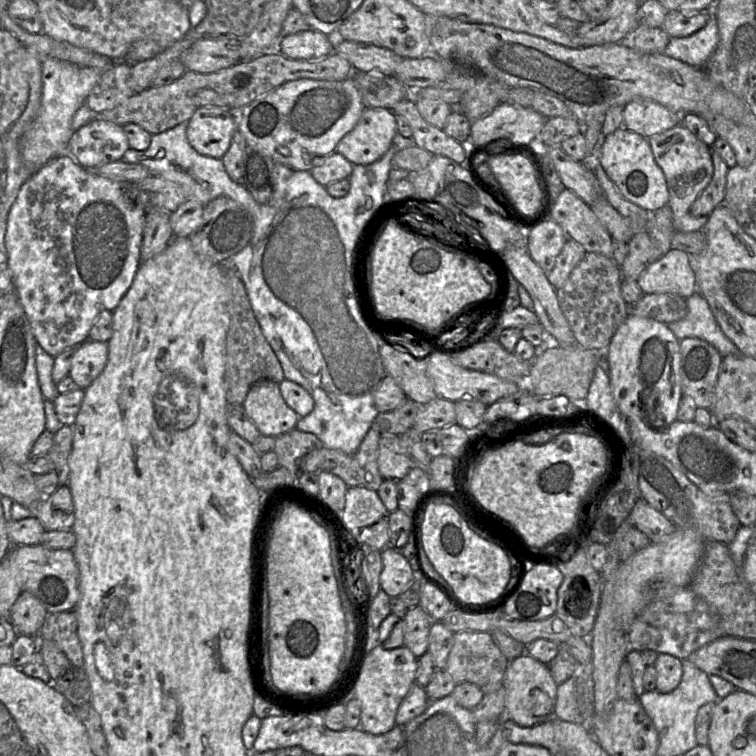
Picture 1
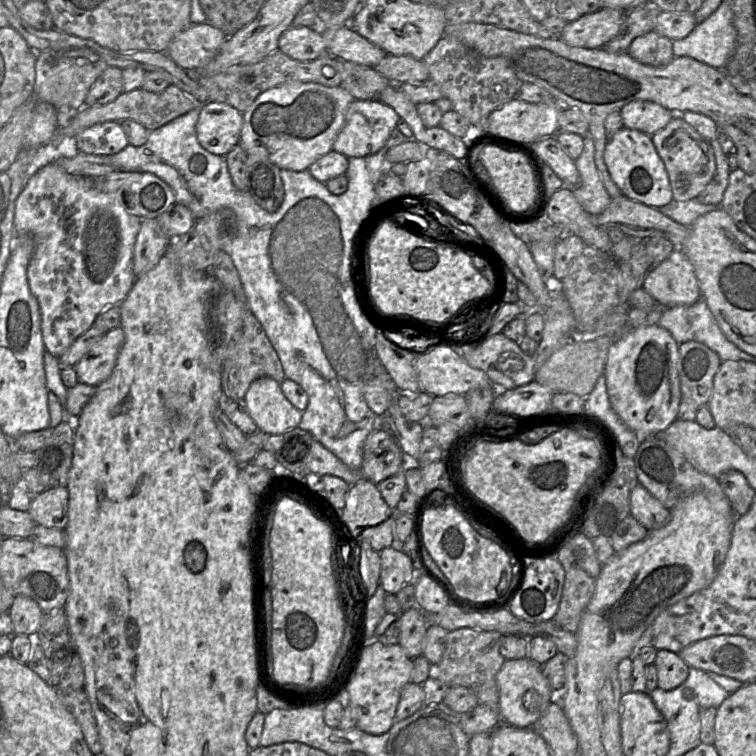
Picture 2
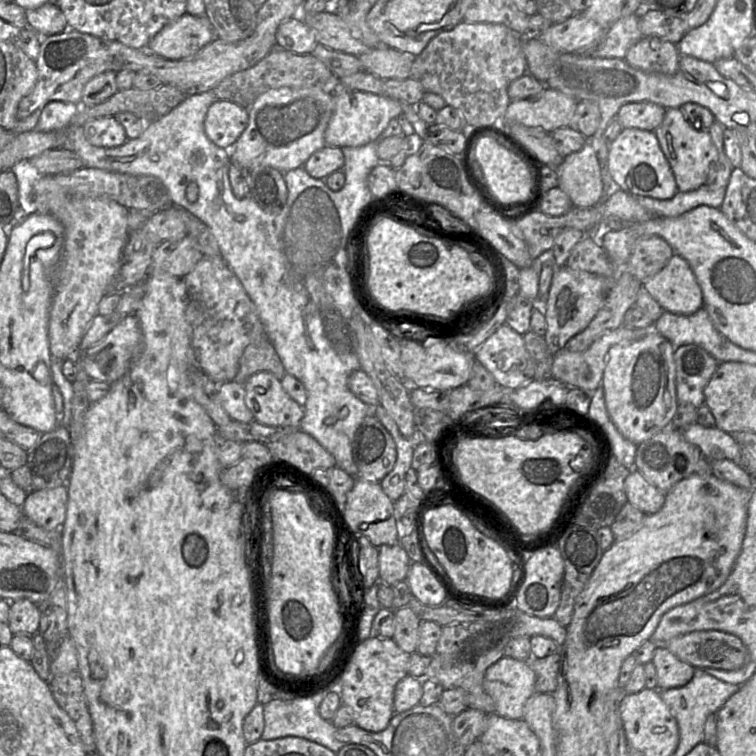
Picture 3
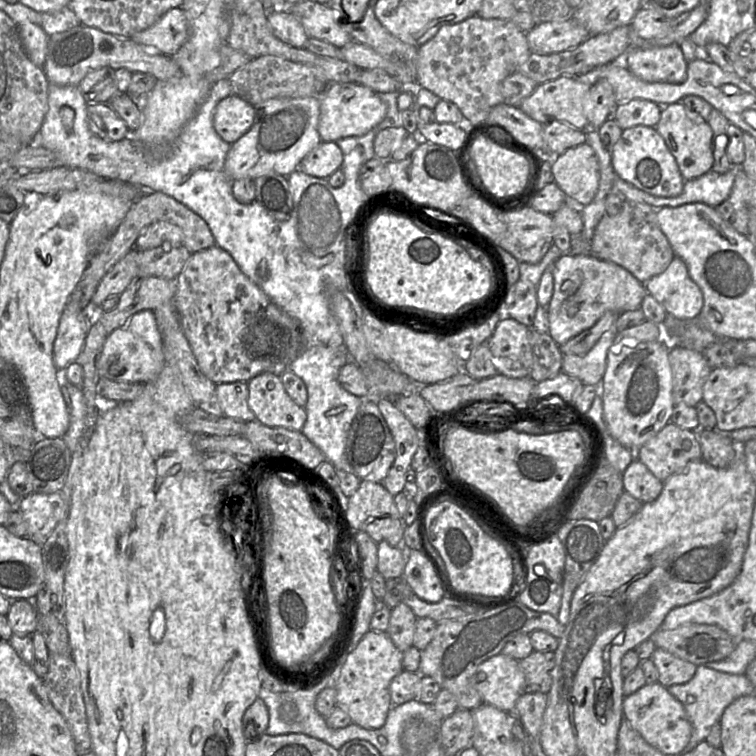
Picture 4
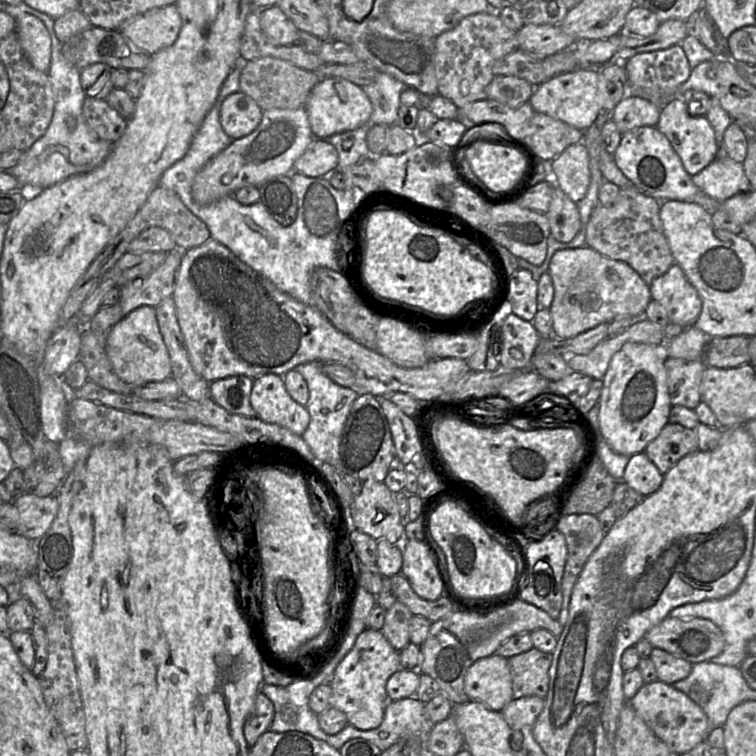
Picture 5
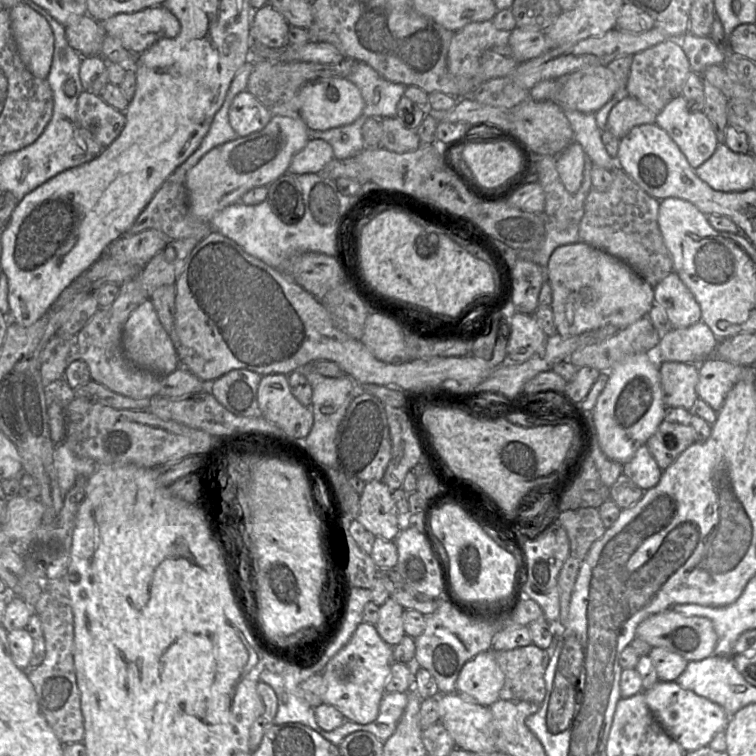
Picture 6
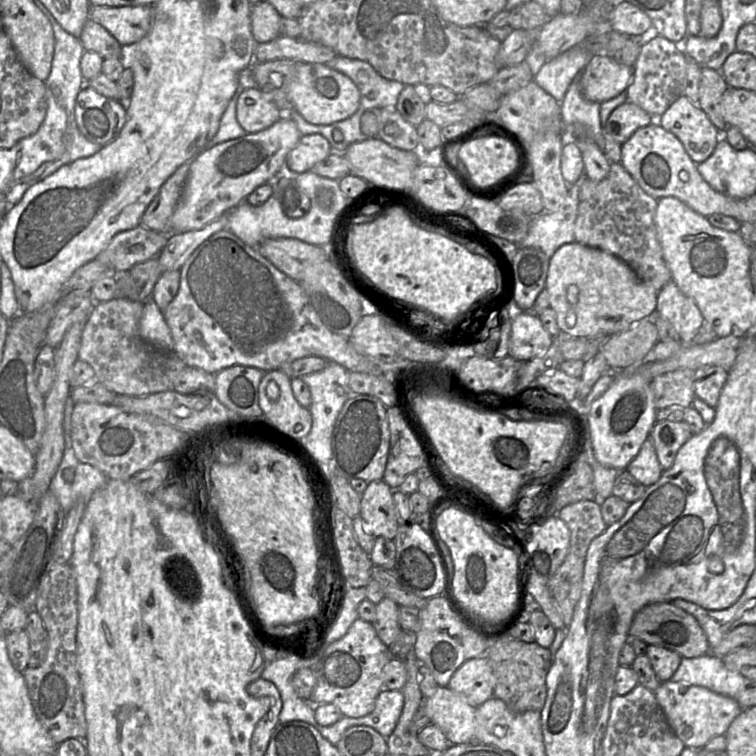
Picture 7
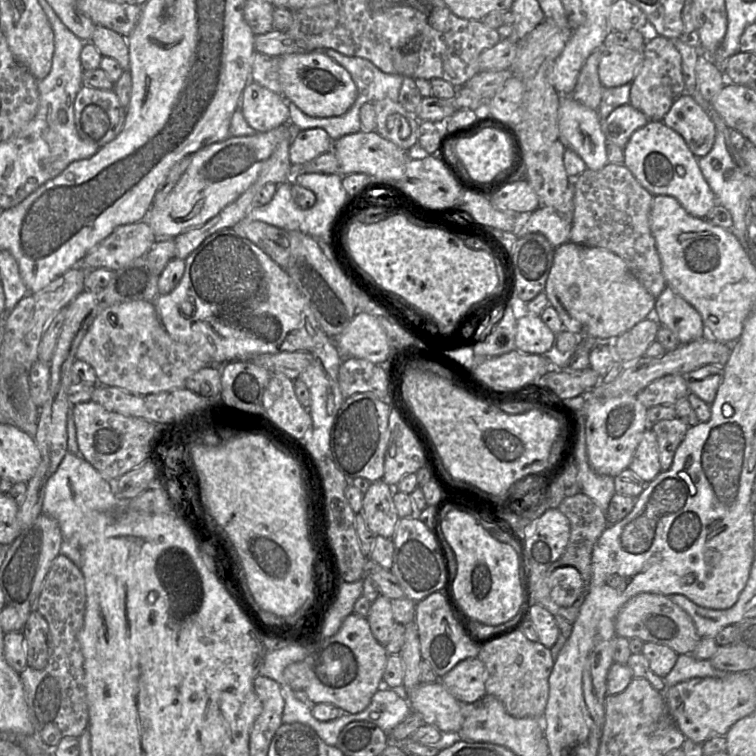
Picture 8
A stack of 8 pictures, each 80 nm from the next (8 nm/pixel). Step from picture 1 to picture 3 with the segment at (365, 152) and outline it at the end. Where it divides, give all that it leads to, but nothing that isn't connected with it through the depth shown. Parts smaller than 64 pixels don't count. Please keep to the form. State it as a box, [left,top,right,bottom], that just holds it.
[324,79,402,147]

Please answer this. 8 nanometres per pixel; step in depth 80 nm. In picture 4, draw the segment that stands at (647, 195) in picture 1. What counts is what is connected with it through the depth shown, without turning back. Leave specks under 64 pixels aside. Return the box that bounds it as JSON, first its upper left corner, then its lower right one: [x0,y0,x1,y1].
[611,125,683,197]

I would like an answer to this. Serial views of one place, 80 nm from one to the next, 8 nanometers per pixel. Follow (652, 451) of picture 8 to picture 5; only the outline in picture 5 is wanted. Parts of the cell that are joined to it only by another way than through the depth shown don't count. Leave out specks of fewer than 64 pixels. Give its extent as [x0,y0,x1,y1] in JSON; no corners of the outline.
[622,452,663,496]

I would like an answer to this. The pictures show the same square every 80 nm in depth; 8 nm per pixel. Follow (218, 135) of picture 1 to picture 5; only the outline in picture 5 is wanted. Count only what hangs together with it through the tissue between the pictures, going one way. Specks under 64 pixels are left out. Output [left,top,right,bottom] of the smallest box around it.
[220,92,263,139]

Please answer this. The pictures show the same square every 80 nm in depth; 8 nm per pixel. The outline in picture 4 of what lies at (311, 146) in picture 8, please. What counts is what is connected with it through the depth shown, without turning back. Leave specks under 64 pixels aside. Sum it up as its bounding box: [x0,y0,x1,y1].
[298,142,343,179]

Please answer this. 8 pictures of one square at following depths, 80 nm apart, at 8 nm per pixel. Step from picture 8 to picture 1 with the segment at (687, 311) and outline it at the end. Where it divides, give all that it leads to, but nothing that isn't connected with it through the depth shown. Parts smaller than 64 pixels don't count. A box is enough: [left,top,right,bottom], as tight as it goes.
[637,248,697,298]

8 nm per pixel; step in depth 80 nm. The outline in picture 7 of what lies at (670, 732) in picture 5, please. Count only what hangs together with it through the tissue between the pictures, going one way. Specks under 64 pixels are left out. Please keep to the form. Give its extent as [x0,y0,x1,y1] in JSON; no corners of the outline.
[654,680,742,749]

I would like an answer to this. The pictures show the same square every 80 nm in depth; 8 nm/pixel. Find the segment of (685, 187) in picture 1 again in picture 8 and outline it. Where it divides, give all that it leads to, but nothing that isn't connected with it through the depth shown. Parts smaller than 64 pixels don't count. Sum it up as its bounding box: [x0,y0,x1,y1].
[662,94,717,158]

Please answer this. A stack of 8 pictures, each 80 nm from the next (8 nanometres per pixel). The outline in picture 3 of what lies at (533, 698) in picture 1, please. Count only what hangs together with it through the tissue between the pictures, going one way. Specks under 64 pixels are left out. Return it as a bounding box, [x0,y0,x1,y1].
[483,656,535,720]

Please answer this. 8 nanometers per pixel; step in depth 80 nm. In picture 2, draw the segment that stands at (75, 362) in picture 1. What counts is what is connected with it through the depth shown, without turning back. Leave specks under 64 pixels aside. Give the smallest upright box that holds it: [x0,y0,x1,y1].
[74,326,125,386]

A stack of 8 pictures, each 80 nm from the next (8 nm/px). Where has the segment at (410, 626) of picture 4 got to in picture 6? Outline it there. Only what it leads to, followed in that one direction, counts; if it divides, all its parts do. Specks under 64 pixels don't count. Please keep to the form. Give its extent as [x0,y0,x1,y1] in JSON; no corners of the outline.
[376,598,405,646]

